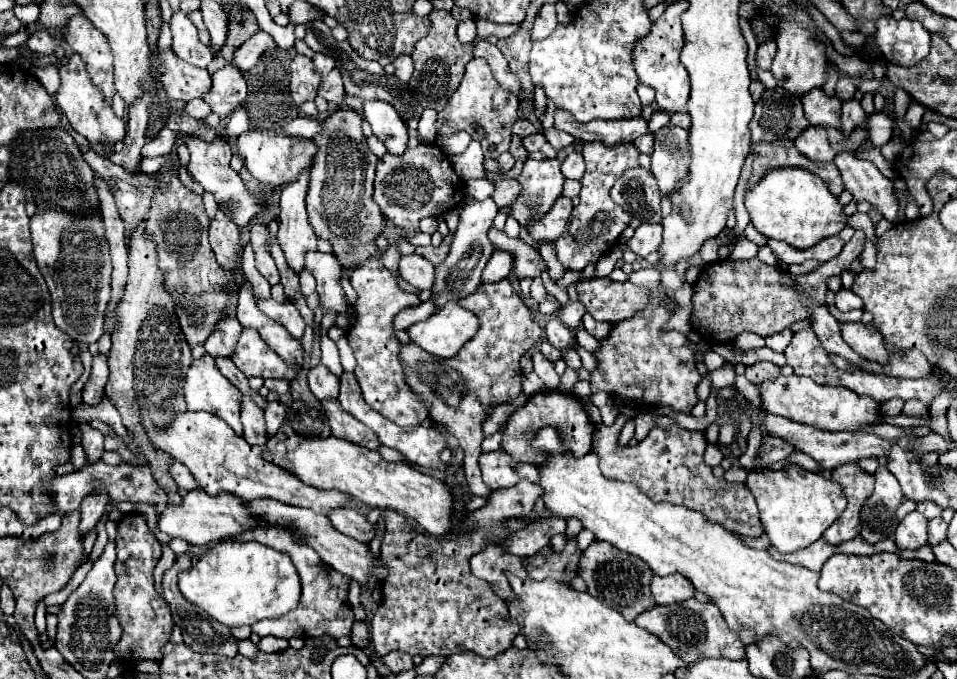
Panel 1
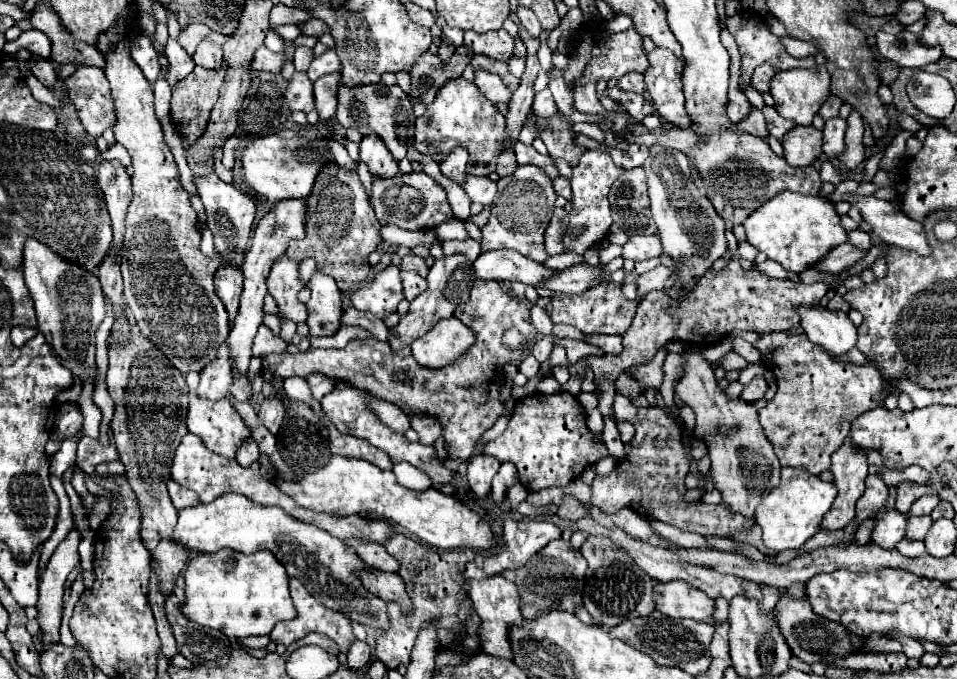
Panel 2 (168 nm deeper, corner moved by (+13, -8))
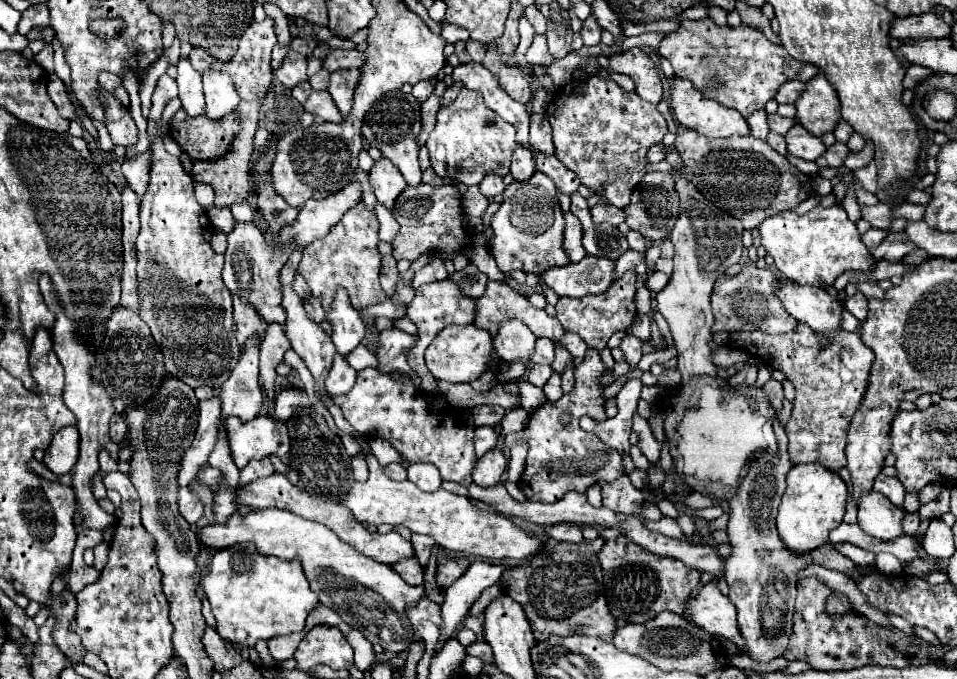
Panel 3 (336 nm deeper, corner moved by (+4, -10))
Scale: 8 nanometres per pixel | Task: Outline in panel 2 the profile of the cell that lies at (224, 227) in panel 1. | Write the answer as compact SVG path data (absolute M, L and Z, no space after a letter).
M220 266L218 272L214 274L214 286L216 286L216 294L224 302L228 318L232 322L238 314L238 302L240 302L240 294L242 294L242 274L234 272L232 268Z

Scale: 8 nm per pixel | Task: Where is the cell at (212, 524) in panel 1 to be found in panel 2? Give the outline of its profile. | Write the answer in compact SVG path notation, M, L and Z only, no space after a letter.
M230 494L220 496L210 504L198 504L198 508L184 508L178 512L176 538L188 550L218 552L220 548L232 548L242 554L254 554L258 550L270 550L286 568L290 578L296 578L320 604L334 612L342 612L350 620L384 632L390 628L388 608L378 596L366 590L358 578L358 570L366 570L366 564L348 548L342 540L332 538L326 530L312 524L298 522L278 506L262 506L246 496Z

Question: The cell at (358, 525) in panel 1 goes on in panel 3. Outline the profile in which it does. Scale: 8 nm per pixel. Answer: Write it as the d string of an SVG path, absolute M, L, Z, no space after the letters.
M403 558L403 562L397 562L393 570L411 586L423 584L423 566L419 566L417 558Z

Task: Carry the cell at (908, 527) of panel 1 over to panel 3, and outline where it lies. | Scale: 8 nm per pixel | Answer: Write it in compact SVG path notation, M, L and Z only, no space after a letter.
M879 492L863 494L859 502L859 526L881 540L895 540L903 534L903 514L903 508L891 506L891 502Z

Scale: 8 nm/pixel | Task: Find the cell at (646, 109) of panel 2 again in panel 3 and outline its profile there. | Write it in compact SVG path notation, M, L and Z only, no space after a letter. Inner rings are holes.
M591 76L583 82L567 82L557 90L547 106L547 116L552 128L555 156L573 170L579 180L591 188L607 188L607 200L625 208L629 204L631 188L645 176L645 154L653 144L659 144L667 134L665 116L655 104L639 98L635 92L621 90L613 80L601 80ZM627 168L627 176L619 176L619 170Z

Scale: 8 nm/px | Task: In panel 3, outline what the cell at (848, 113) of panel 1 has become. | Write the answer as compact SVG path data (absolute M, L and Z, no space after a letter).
M835 142L833 146L827 148L827 152L825 152L823 156L817 158L817 164L819 164L821 168L825 168L825 166L841 168L841 166L843 166L843 160L845 160L847 154L849 154L847 144L845 144L845 142Z

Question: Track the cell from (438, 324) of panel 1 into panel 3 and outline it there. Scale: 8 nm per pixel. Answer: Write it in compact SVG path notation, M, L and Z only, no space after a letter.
M451 324L451 326L445 326L435 336L431 346L425 350L425 364L437 380L473 382L487 370L487 362L491 360L491 348L493 348L491 336L487 330L481 330L473 324L467 324L467 326Z

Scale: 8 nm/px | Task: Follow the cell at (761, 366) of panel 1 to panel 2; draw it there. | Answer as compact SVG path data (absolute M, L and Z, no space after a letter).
M756 376L756 378L744 388L744 392L742 392L740 398L746 400L746 402L756 402L756 400L764 398L766 390L768 390L768 384L766 384L764 376Z

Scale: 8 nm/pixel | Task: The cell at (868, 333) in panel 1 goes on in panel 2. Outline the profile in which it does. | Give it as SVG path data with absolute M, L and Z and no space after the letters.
M800 306L798 316L806 336L828 352L840 356L856 346L856 326L846 314L822 306Z

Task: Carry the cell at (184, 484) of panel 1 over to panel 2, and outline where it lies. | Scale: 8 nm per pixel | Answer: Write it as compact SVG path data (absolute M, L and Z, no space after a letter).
M170 480L168 484L168 492L170 492L170 498L172 498L172 504L176 510L184 510L184 508L192 508L192 506L198 506L200 500L198 500L198 494L190 488L184 488L180 484L176 484L174 480Z

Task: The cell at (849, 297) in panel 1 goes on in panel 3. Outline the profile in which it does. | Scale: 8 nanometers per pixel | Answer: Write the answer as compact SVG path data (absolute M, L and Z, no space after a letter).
M857 292L855 296L847 296L845 300L843 300L843 308L845 310L849 310L855 318L859 318L861 322L865 320L865 316L867 316L867 300L865 300L865 296L861 294L861 292Z

